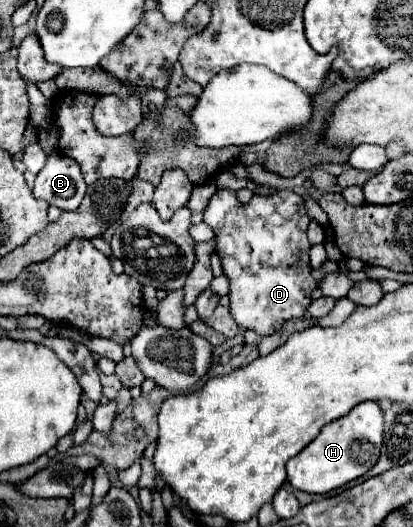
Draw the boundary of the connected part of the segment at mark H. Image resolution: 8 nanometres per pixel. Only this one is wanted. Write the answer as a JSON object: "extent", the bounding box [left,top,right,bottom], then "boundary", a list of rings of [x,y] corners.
{"extent":[286,403,384,493],"boundary":[[[358,403],[348,415],[324,425],[320,435],[286,463],[288,481],[306,493],[328,493],[370,471],[382,449],[384,413],[378,403]]]}

